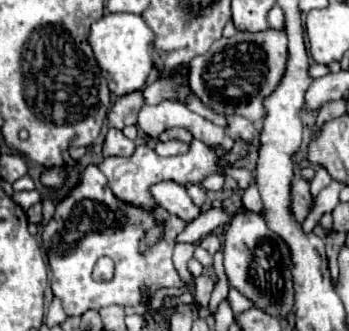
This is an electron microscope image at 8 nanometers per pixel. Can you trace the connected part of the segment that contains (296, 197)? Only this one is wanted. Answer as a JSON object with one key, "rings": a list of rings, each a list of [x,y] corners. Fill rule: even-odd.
{"rings":[[[295,179],[293,187],[291,187],[291,193],[293,193],[291,211],[297,217],[297,221],[303,223],[309,217],[311,205],[313,205],[313,195],[309,191],[309,183],[305,179]]]}

